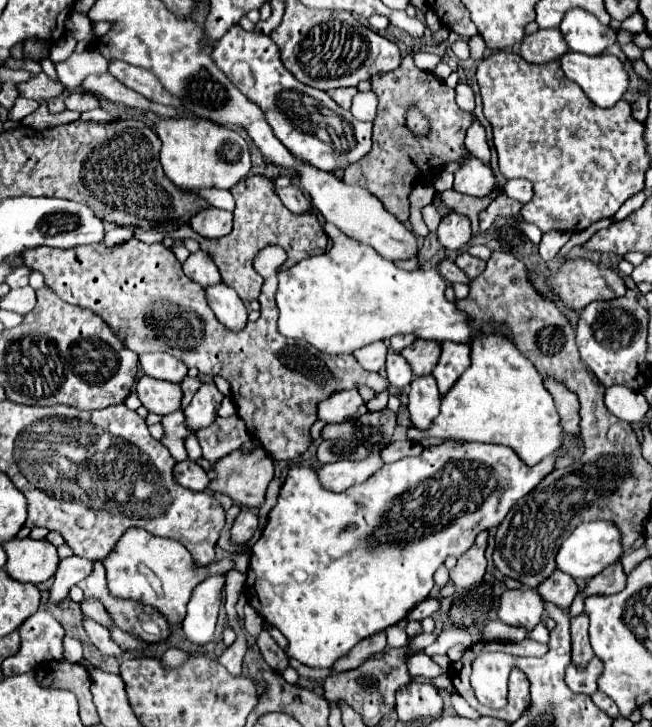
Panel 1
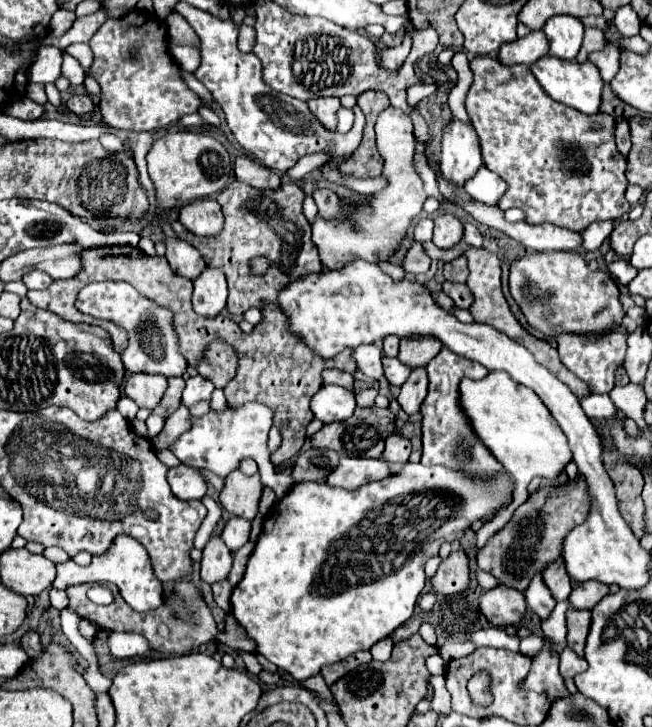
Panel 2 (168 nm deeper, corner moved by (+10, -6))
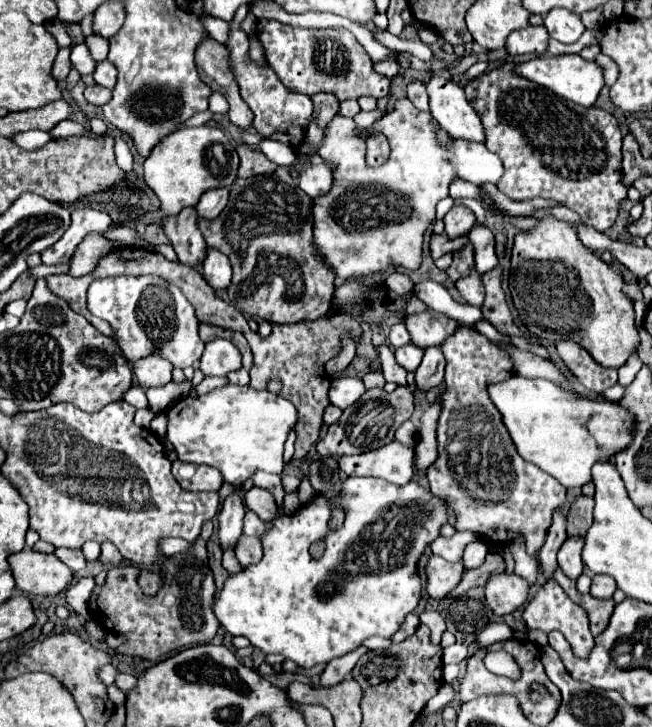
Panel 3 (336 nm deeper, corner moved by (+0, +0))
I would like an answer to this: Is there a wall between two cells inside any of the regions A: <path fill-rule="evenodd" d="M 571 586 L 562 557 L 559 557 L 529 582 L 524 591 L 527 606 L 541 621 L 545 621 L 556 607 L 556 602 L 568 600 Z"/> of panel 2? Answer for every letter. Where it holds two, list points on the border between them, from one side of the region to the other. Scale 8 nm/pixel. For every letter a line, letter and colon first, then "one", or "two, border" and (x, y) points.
A: two, border (542, 574), (541, 578), (555, 602)

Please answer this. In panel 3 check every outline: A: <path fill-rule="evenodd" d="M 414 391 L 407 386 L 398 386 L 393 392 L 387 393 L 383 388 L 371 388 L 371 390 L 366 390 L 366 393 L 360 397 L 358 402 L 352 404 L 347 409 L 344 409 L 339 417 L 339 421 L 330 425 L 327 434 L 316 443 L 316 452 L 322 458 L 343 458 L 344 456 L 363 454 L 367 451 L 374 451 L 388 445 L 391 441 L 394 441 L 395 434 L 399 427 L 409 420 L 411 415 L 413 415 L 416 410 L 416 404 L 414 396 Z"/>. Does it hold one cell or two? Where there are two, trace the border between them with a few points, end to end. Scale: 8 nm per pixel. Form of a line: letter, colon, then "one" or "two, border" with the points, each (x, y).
A: one

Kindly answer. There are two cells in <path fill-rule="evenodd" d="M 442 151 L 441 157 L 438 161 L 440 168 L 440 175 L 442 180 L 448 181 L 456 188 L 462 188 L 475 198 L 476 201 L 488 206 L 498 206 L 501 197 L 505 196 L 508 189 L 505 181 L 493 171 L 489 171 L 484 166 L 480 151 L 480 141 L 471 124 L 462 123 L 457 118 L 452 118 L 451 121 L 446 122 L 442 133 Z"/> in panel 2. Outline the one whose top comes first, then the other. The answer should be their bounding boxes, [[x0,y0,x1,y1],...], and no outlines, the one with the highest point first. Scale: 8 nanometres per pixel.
[[439,118,484,189],[463,166,508,206]]

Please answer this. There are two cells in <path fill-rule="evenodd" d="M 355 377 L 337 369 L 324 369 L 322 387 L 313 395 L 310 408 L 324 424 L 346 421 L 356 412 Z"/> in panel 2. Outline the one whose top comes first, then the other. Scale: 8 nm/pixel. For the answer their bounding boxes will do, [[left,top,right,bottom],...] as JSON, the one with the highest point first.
[[322,369,355,392],[310,384,356,424]]

